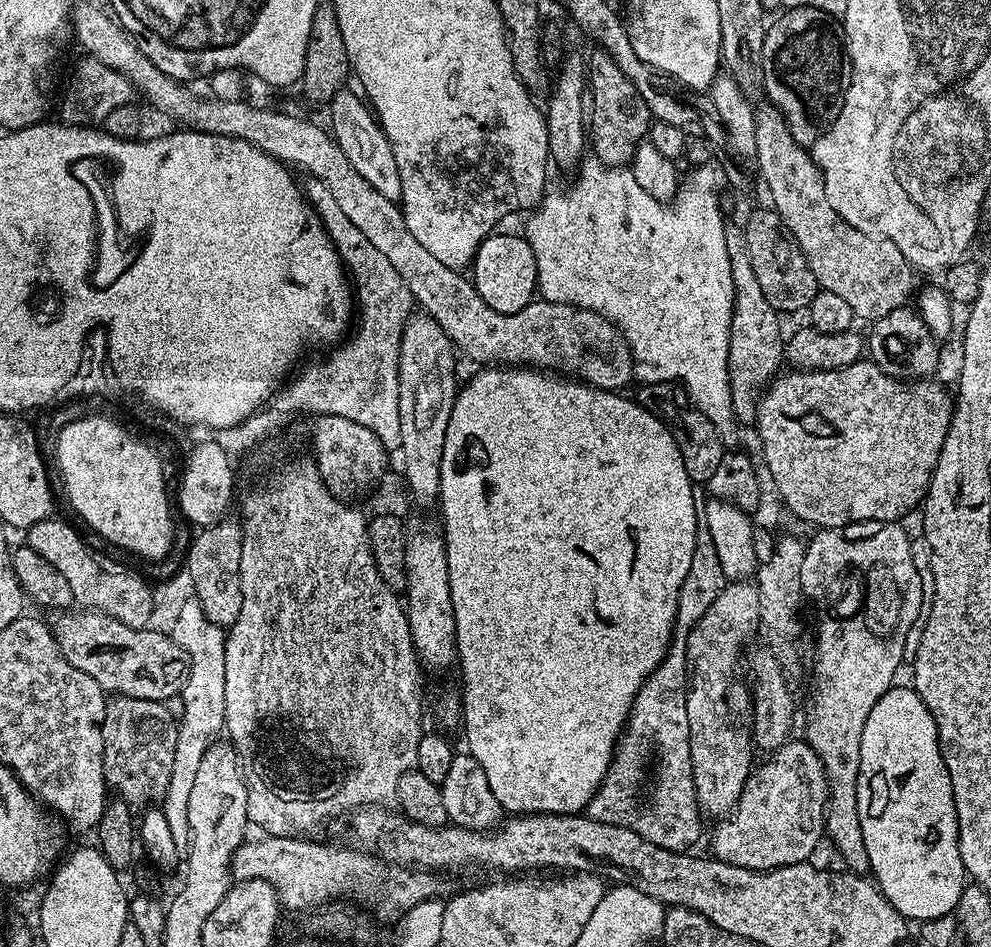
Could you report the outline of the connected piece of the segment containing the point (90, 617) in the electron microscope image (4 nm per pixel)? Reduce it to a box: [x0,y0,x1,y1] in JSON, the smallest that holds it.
[54,610,188,702]

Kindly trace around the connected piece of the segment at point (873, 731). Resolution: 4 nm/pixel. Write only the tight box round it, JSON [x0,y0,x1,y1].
[858,686,966,922]

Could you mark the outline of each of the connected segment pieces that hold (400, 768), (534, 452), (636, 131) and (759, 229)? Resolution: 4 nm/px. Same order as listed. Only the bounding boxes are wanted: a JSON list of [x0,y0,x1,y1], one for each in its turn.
[[224,467,426,836],[438,366,698,816],[586,50,653,168],[744,207,818,314]]

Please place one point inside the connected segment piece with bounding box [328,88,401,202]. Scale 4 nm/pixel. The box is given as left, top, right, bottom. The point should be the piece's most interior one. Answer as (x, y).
(352, 123)

